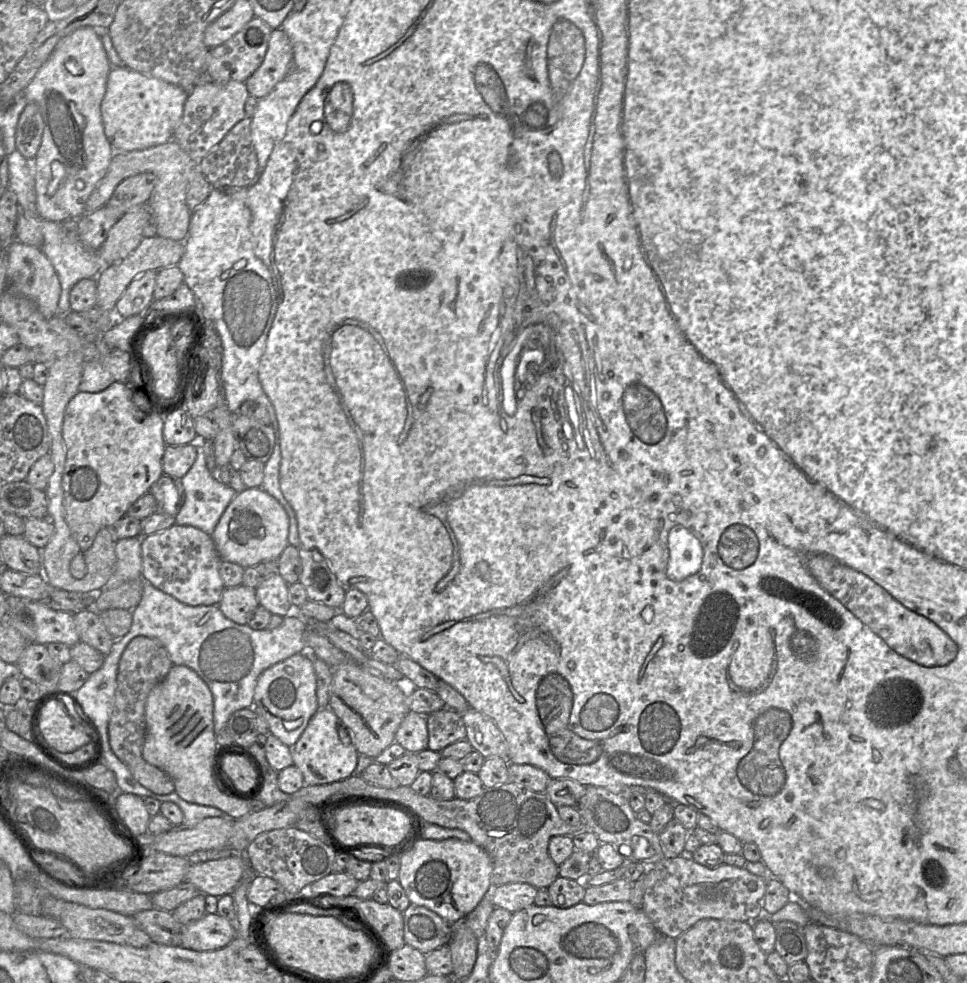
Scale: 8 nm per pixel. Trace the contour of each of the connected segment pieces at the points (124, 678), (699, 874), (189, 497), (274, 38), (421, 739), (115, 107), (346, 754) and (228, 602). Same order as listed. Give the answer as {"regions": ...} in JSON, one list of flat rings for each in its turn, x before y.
{"regions":[[[137,636,130,641,124,649,117,673,117,685,114,695,114,703,108,722,109,744,114,754,128,767,134,778,145,788,155,794,166,795,175,791,171,777,156,766,149,764,142,756,142,745,146,734,145,708,150,691,160,683,168,674,174,664,169,658,164,645,158,640,146,636]],[[683,853,677,857,664,857,653,864,649,864,643,875,645,893,642,910,659,934,676,939,702,919,714,918,755,922,764,915,763,900,768,878,752,874,744,867,736,867,726,863,715,868,709,868,695,862,691,855]],[[195,443,195,446,197,448,196,460,187,474,181,478,184,502,175,516,175,521,177,525,196,527,208,535,212,535,222,514,237,493,229,485,230,466,217,465,210,472,206,466,205,446,201,446,199,443]],[[281,29,271,32,267,52,260,67,245,81,251,96,261,99,282,81,291,69,293,48]],[[410,711,397,729,395,741,409,753,418,753,427,749,428,728,426,716]],[[126,66,112,67,101,102,104,133,114,151,143,150,173,139,181,121,188,92,161,79,147,76]],[[320,708,291,748,293,765,303,775,304,785,330,784,354,775,359,753,352,743,343,744,338,735,340,721,330,708]],[[245,585,225,588,219,603,222,613,233,622,245,625,259,606,255,589]]]}

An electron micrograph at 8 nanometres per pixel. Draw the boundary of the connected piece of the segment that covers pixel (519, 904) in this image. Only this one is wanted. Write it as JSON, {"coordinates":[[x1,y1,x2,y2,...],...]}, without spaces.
{"coordinates":[[508,883,498,887,492,886,492,903,511,913,520,911,534,904,537,888,527,883]]}

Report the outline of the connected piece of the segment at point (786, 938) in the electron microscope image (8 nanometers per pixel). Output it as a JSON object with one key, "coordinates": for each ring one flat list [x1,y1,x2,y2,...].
{"coordinates":[[780,921,775,925,775,951,790,966,804,961,807,956,807,945,804,928,794,922]]}

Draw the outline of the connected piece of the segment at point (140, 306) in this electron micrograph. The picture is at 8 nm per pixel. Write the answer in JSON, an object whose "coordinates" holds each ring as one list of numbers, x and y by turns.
{"coordinates":[[146,271,131,281,115,305,119,318,145,314,153,301,156,275,157,271]]}

